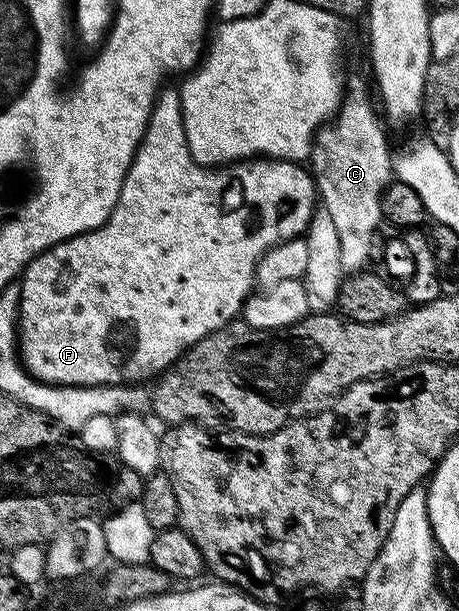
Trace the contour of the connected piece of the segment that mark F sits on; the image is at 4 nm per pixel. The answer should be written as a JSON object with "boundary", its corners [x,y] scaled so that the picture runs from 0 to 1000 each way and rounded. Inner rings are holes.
{"boundary":[[[370,139],[355,141],[344,151],[344,159],[336,165],[336,175],[327,180],[327,196],[314,211],[314,224],[305,231],[305,237],[292,252],[288,270],[279,277],[279,283],[270,290],[270,303],[261,309],[261,322],[253,329],[253,336],[244,342],[244,349],[235,355],[235,362],[227,362],[227,368],[218,368],[205,378],[187,378],[181,385],[157,388],[148,394],[126,398],[120,404],[107,404],[96,414],[87,414],[61,435],[44,452],[48,471],[44,473],[44,506],[39,507],[39,578],[44,592],[57,602],[72,620],[85,620],[92,627],[105,627],[122,633],[237,633],[242,630],[301,630],[309,620],[333,622],[338,617],[353,614],[366,601],[370,601],[418,563],[431,561],[453,545],[462,545],[471,538],[479,538],[490,529],[508,529],[525,517],[527,501],[536,498],[536,491],[545,488],[556,475],[553,442],[558,434],[575,421],[575,414],[584,414],[606,398],[621,398],[625,391],[645,391],[664,386],[675,363],[684,354],[688,340],[695,337],[693,309],[684,304],[682,285],[658,267],[630,267],[617,260],[584,260],[577,257],[556,257],[534,264],[521,264],[481,273],[440,273],[418,257],[418,250],[410,244],[410,224],[401,218],[401,198],[397,196],[397,159],[386,147],[379,149]]]}

